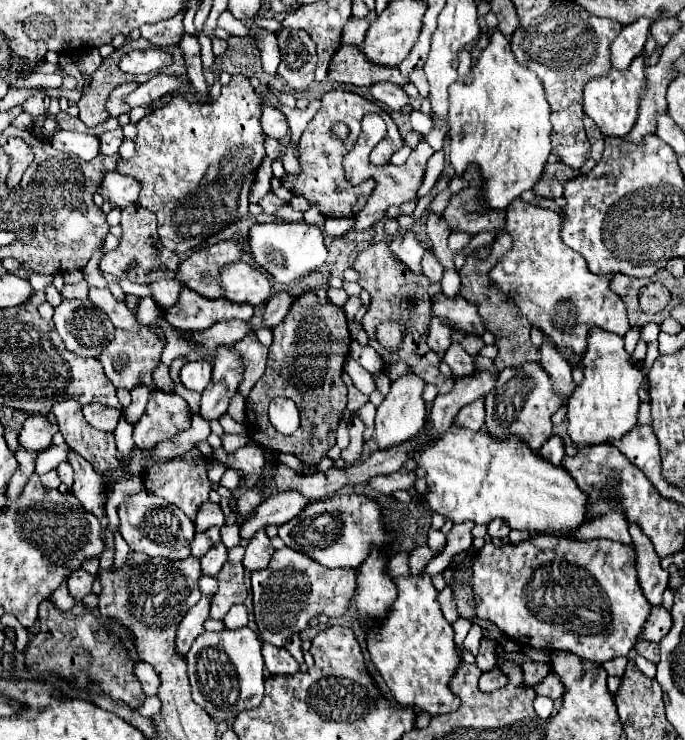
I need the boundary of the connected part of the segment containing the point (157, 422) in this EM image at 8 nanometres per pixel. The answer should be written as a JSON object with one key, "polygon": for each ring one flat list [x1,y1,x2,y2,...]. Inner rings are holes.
{"polygon":[[152,392,146,412,142,414,140,422,134,426,134,442,140,450,154,450,158,442,172,440,182,430,188,430,188,428,190,428,190,414,188,414,186,400,176,392]]}

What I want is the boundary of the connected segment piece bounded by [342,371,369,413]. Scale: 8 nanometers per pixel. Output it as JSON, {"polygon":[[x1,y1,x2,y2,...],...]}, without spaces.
{"polygon":[[342,371,342,379,348,388,348,402,346,407,354,413,369,400,369,397,359,392,346,371]]}

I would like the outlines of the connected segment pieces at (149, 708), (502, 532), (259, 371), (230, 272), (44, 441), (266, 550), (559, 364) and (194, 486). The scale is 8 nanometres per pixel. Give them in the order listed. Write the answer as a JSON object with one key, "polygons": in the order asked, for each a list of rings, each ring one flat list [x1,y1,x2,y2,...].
{"polygons":[[[157,695,148,696,144,700,144,704,138,708,138,712,142,716,154,716,154,714,158,714,158,710,162,710,162,704]],[[494,520,488,524,488,536,490,538,506,538,510,534,510,528,502,520]],[[250,332,246,338,242,338,240,342,236,342,236,350,246,358,244,360,244,380,240,384,240,392,248,394,248,390,264,374,266,358,268,358,268,348,258,342,256,332]],[[234,262,222,268,222,288,232,302,264,304,270,298,270,278,266,270,258,270,246,262]],[[28,416,18,434,20,446,32,452,44,452,52,446,52,436,58,432,58,426,48,424,46,416]],[[260,530,256,532,250,542,248,542,248,548,246,548,246,554,244,554,244,568,248,570,266,570,270,566,270,560,274,556,276,548,272,546,266,530]],[[546,338,544,344,540,346,540,362,542,362,544,370,550,374,556,394,562,398,570,398,570,394,576,388,576,384,572,382,572,366,556,350,556,346,554,346,554,342,550,342,550,338]],[[192,448,190,452,186,452,186,454,182,454,182,456,176,456,176,458,172,458,172,460,156,462,156,464,152,464,152,466,144,472,144,476,142,476,146,490,150,490,152,494,156,494,156,496,160,496,160,498,172,502,174,506,182,508,182,512,184,512,192,522,194,522,194,518,196,518,196,514,198,514,198,508,202,506,202,502,208,500,208,492,212,490,212,482,210,482,208,476,206,476,206,466,202,466,202,462,200,462,200,464,194,462,194,458,196,458,198,454,202,454,202,452,200,452,198,448]]]}

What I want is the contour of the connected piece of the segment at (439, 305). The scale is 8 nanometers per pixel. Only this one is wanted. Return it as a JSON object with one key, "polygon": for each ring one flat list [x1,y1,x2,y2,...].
{"polygon":[[438,292,436,296,432,296,432,314,450,322,456,330,472,332,478,336,486,332,486,326,482,322,478,306,468,302,462,296,446,298,446,294]]}

